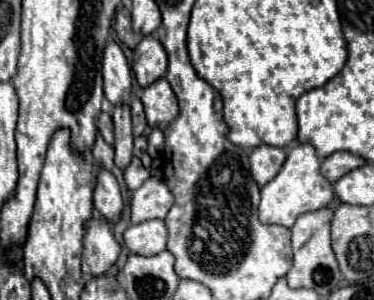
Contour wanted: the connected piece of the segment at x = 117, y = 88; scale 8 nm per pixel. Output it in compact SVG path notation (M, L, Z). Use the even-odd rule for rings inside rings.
M110 40L102 52L102 76L104 76L104 96L112 104L124 104L132 90L132 70L126 62L122 48Z

